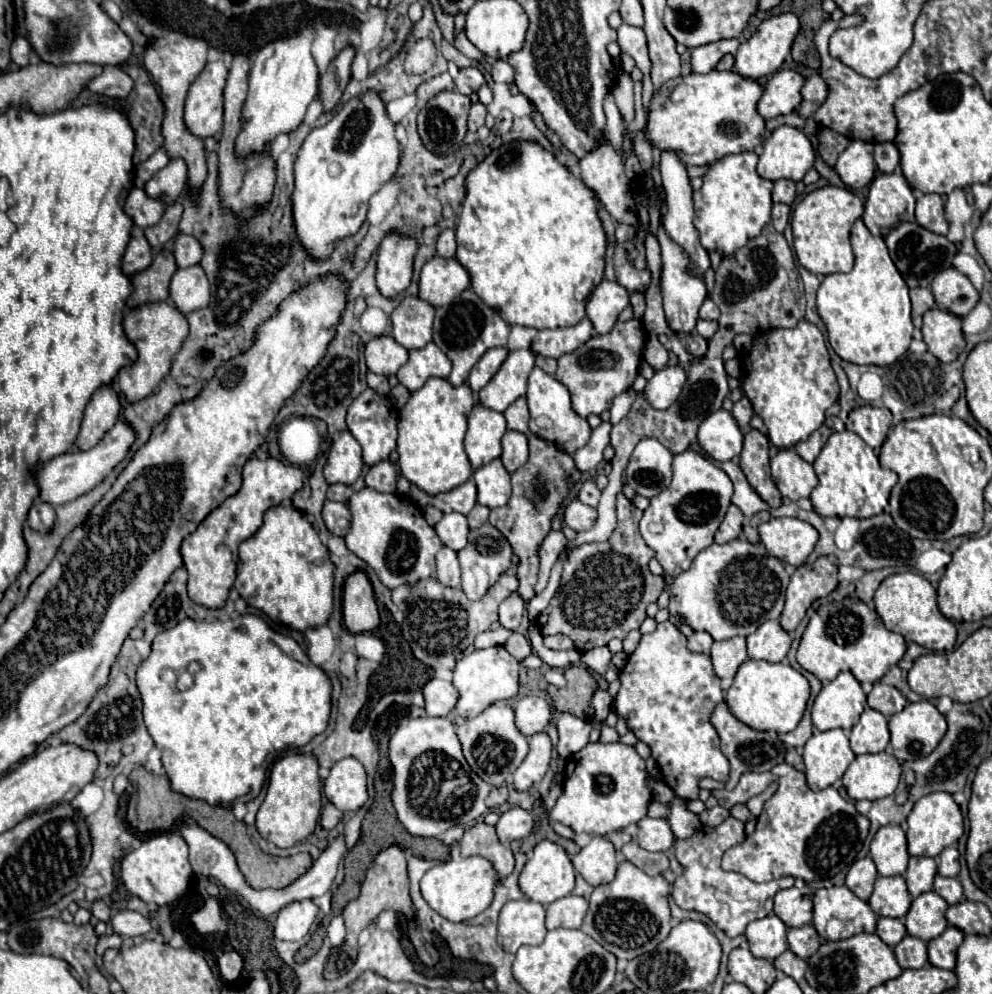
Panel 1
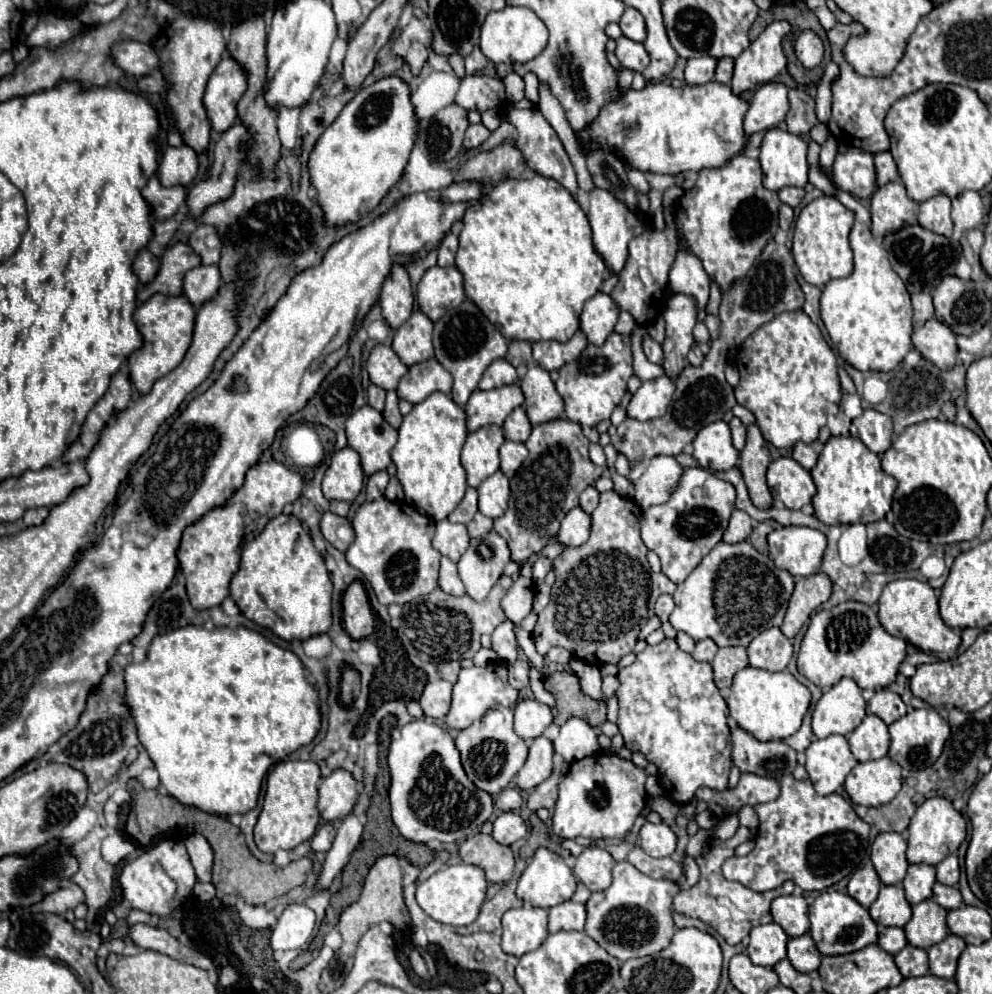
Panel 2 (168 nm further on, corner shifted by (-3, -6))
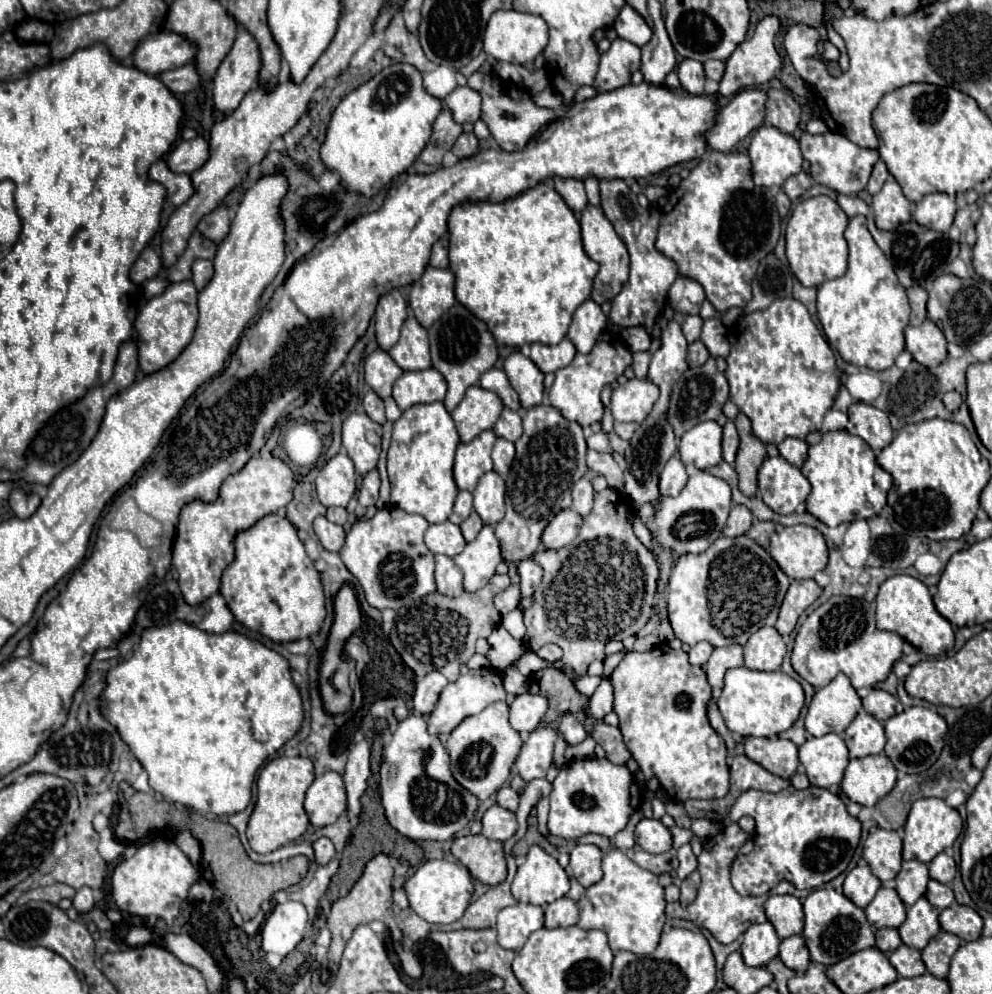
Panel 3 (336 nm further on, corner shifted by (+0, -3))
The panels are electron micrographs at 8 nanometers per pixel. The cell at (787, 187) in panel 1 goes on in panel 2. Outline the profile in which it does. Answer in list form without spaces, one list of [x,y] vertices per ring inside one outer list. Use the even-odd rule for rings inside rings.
[[[782,188],[782,190],[778,192],[780,200],[782,200],[784,204],[792,206],[792,208],[796,208],[796,206],[802,202],[804,194],[806,194],[806,192],[804,192],[804,188]]]

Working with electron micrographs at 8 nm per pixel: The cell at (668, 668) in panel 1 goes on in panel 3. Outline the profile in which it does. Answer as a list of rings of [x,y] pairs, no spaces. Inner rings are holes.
[[[667,643],[637,653],[631,651],[623,657],[623,661],[615,667],[609,677],[613,685],[613,711],[619,715],[619,729],[623,733],[623,741],[633,753],[633,759],[639,763],[645,779],[657,777],[661,787],[675,801],[687,799],[721,799],[729,791],[729,767],[725,761],[725,741],[717,737],[717,747],[709,745],[709,737],[713,729],[707,719],[707,705],[711,699],[711,687],[701,667],[691,667],[685,651],[675,651]]]

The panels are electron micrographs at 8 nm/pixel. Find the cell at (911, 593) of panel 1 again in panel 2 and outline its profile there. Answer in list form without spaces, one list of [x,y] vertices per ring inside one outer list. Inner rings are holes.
[[[916,578],[888,582],[882,590],[878,606],[878,618],[888,634],[906,640],[926,654],[938,656],[940,660],[952,660],[958,654],[960,634],[942,622],[938,612],[938,598],[928,582]]]

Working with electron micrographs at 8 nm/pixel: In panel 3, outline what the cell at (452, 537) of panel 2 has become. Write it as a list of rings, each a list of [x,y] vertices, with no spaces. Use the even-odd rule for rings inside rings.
[[[451,521],[429,525],[425,531],[425,545],[431,549],[431,553],[443,553],[449,557],[455,557],[465,547],[465,539],[457,525]]]

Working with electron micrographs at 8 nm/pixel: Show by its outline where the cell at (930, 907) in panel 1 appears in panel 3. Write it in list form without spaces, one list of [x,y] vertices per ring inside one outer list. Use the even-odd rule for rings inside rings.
[[[921,897],[915,905],[907,907],[907,919],[899,927],[899,935],[905,945],[923,949],[931,937],[935,937],[939,927],[939,909],[935,909],[925,897]]]

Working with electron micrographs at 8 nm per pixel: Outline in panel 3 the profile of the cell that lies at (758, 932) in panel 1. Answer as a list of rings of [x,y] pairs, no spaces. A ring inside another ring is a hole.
[[[769,921],[755,923],[743,935],[741,955],[749,967],[763,967],[777,957],[779,943],[781,939]]]

